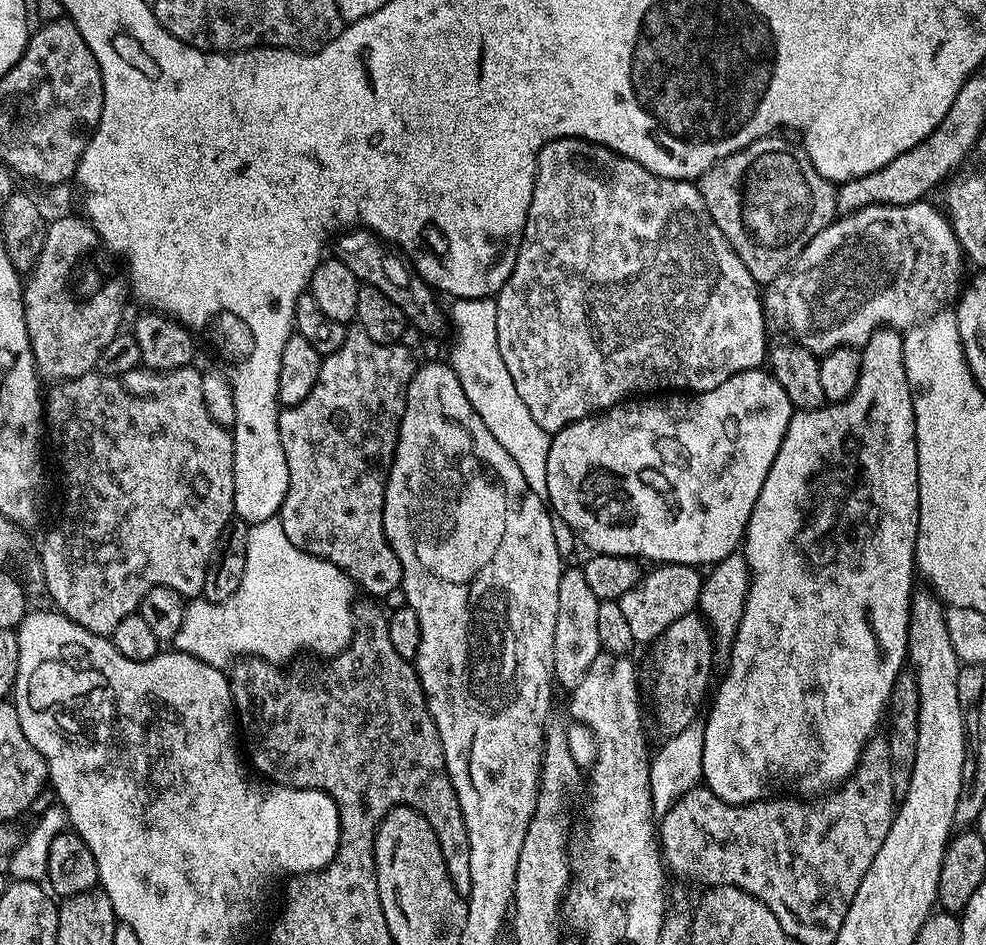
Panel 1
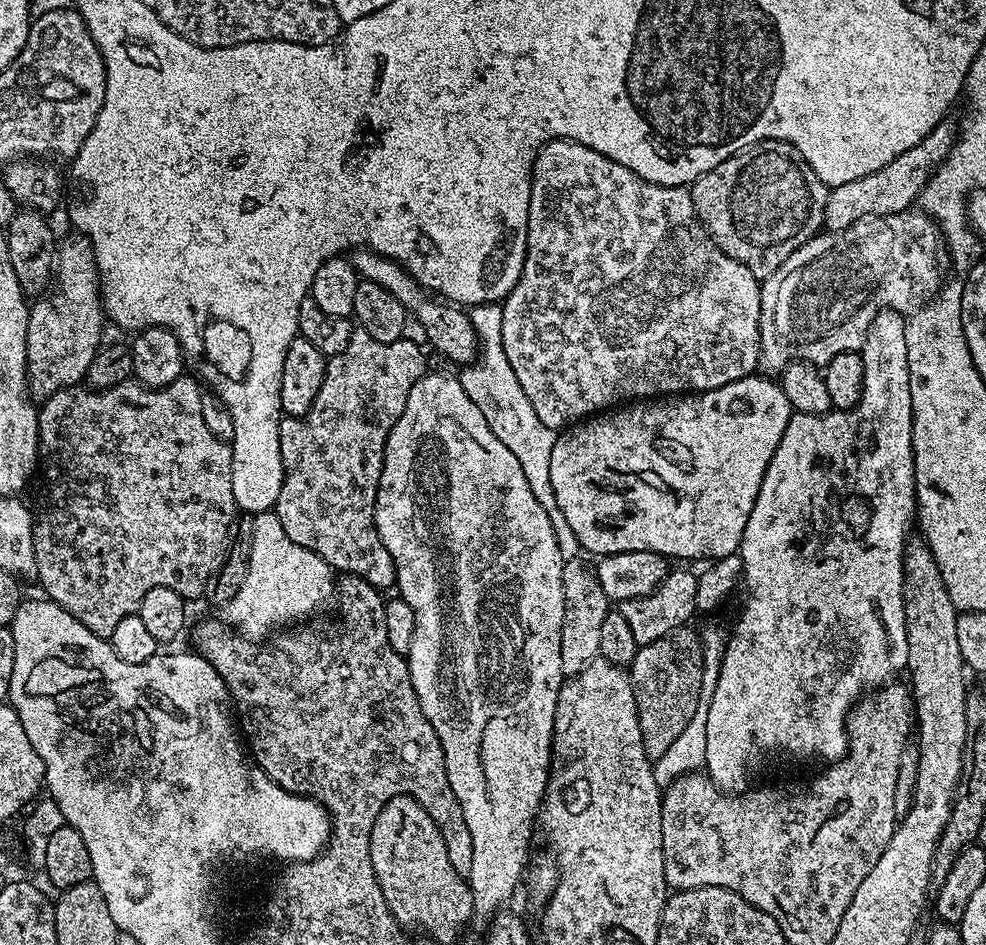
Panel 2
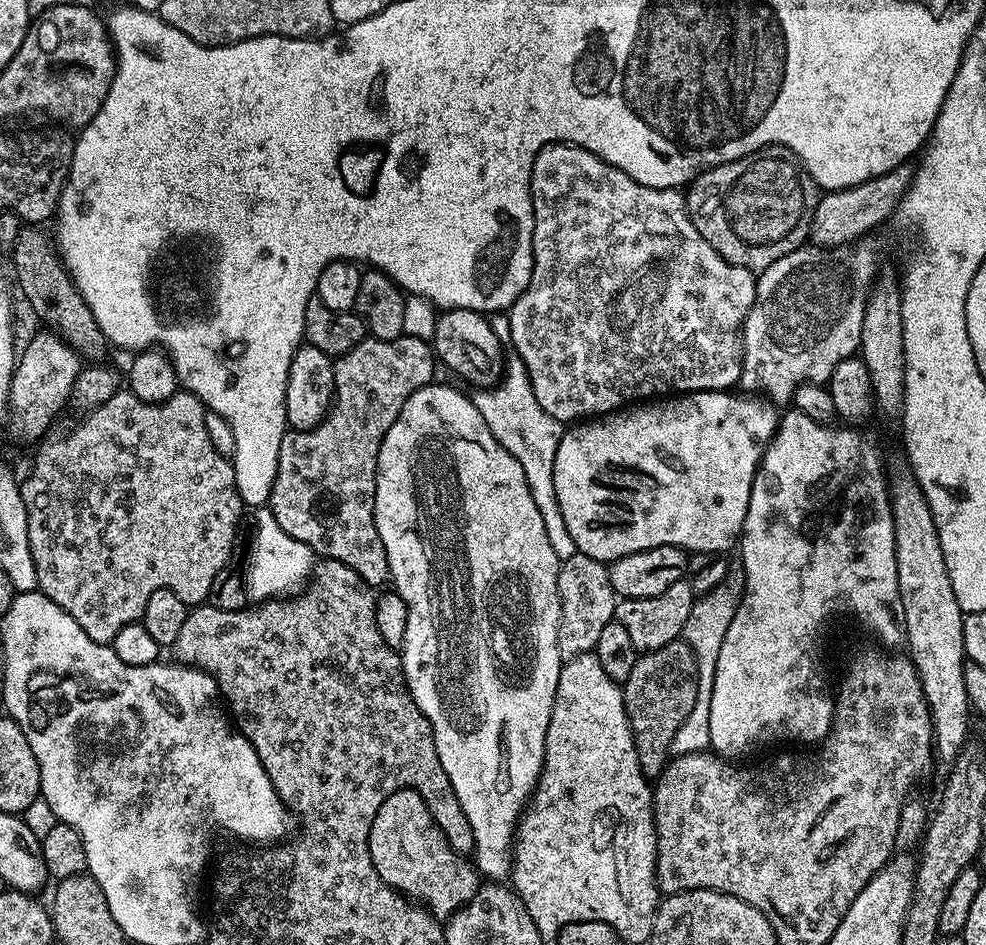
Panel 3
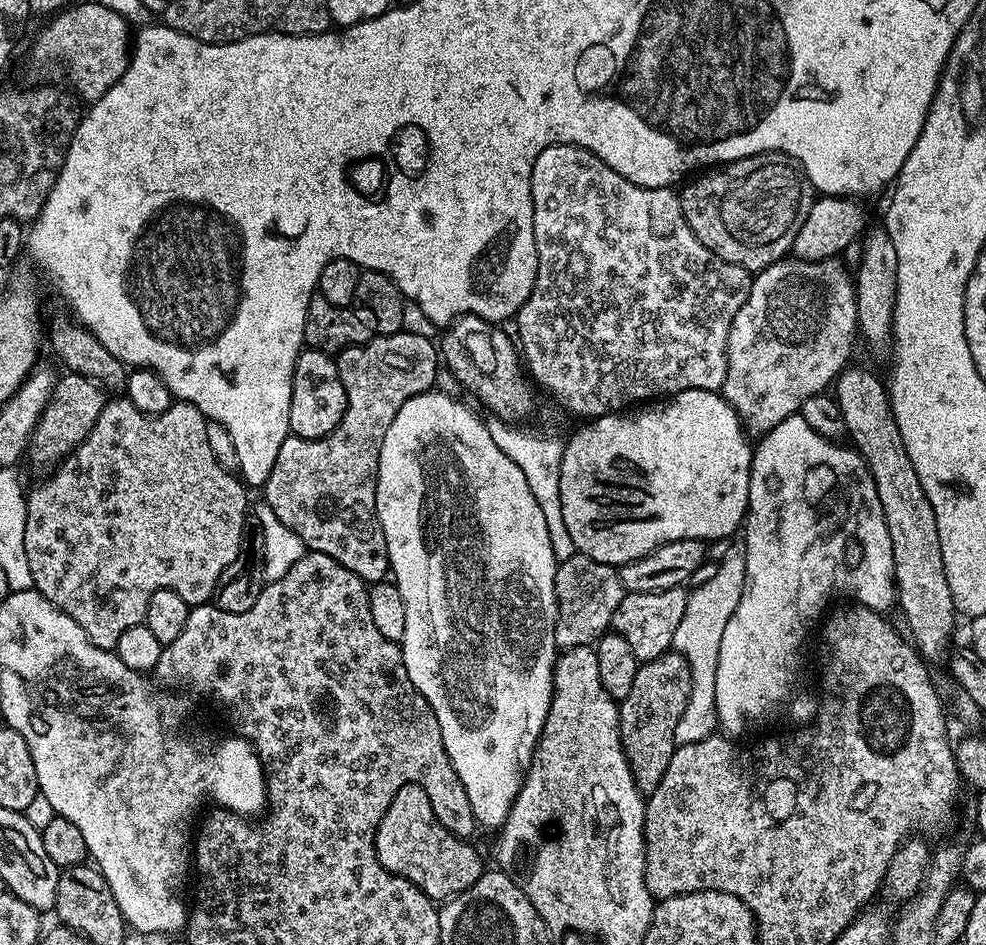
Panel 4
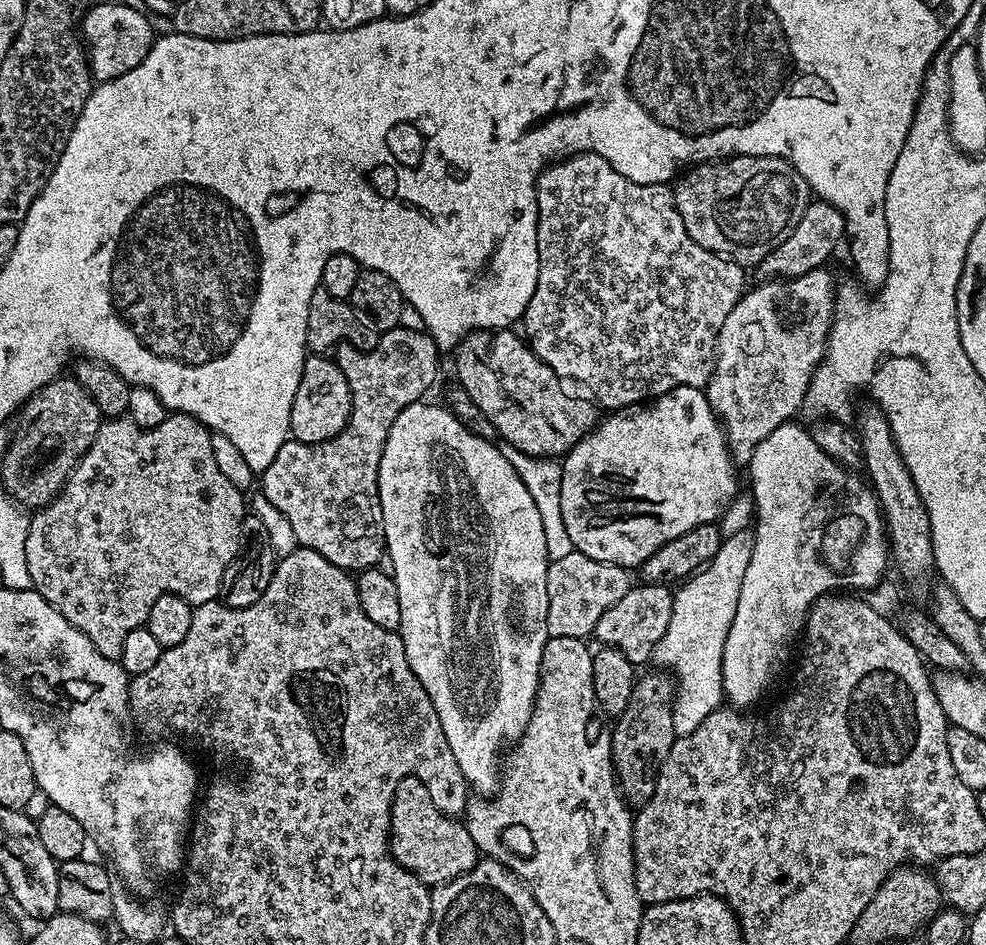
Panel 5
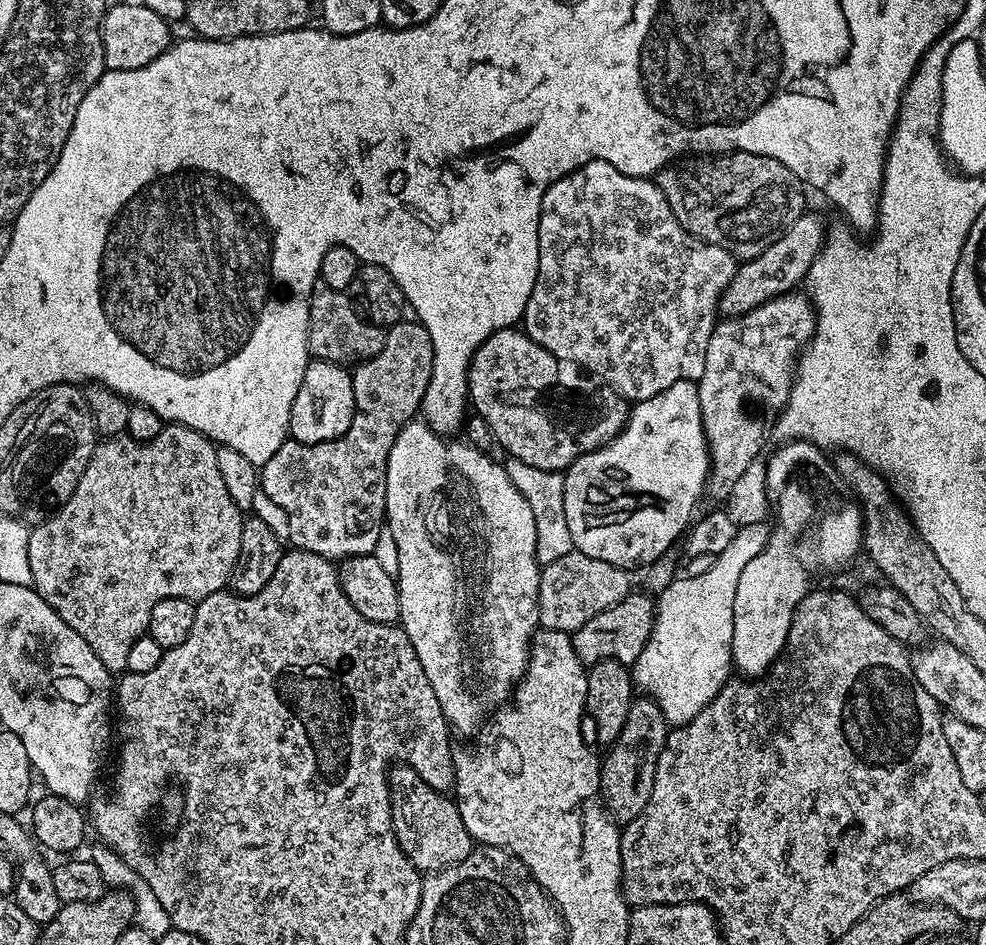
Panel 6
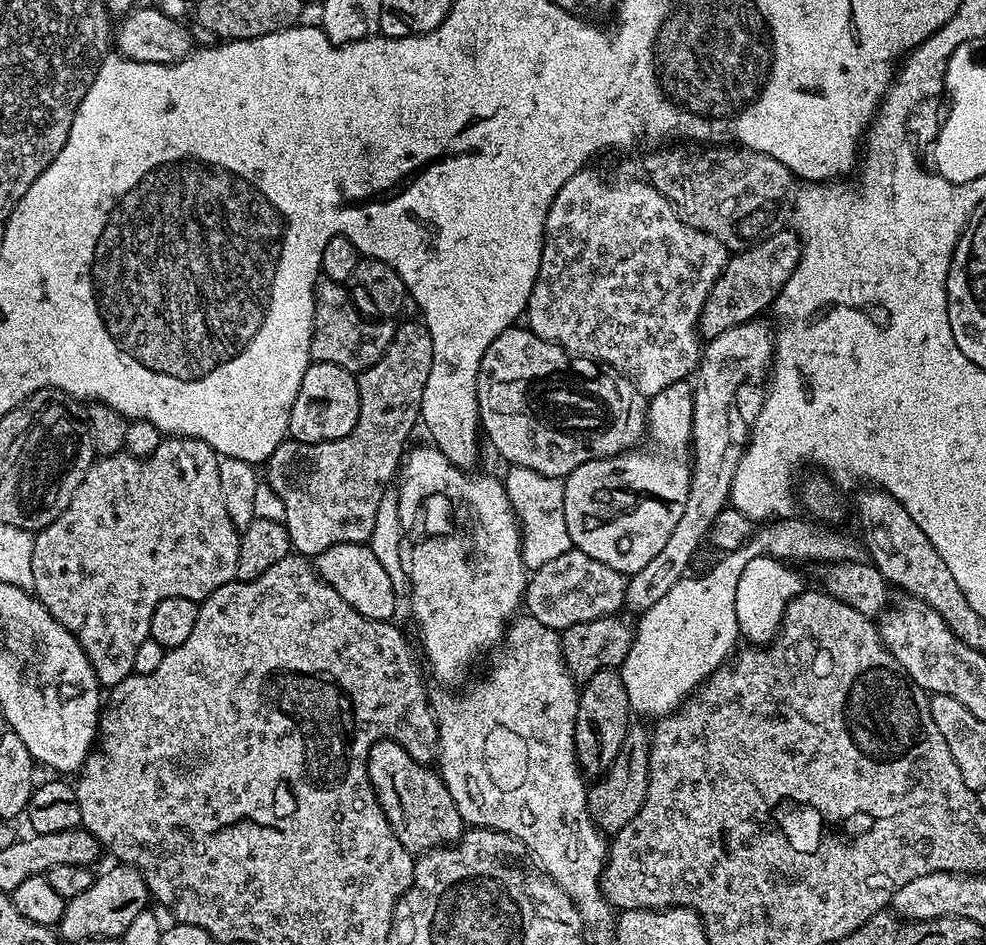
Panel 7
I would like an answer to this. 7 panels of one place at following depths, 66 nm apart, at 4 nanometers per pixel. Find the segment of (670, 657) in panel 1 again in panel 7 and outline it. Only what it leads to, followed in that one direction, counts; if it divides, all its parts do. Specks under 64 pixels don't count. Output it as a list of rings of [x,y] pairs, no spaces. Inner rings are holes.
[[[633,723],[628,729],[626,738],[622,742],[622,750],[618,750],[618,758],[610,762],[603,776],[599,777],[588,789],[588,813],[596,824],[596,827],[605,834],[615,834],[630,822],[642,810],[642,802],[646,802],[646,790],[650,778],[650,732],[646,727]]]

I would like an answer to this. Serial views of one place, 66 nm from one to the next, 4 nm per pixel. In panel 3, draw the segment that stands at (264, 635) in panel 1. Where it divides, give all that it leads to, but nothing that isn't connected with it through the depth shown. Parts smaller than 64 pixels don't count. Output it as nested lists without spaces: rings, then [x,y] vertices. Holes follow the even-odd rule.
[[[261,506],[255,509],[256,536],[250,540],[250,563],[248,564],[248,595],[253,601],[263,602],[273,598],[291,598],[309,583],[314,567],[314,553],[306,542],[298,542],[298,538],[290,538],[282,526],[278,526],[278,518],[274,518],[271,507]]]

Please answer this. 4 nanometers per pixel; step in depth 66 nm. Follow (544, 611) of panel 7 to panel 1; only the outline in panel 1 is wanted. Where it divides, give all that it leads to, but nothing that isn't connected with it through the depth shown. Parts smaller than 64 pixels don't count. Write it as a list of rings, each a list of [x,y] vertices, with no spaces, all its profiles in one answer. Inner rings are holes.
[[[565,567],[558,582],[558,626],[554,638],[554,680],[565,690],[571,690],[586,678],[590,662],[602,651],[598,638],[598,606],[600,599],[594,596],[579,567]]]

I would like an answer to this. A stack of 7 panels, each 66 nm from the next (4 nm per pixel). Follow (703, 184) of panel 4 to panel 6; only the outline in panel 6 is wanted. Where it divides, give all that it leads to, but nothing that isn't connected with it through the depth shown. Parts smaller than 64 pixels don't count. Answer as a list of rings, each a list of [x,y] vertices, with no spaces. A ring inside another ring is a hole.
[[[749,152],[696,154],[673,162],[656,173],[654,182],[662,190],[674,218],[691,236],[722,246],[741,261],[762,254],[806,212],[804,181],[782,162]]]

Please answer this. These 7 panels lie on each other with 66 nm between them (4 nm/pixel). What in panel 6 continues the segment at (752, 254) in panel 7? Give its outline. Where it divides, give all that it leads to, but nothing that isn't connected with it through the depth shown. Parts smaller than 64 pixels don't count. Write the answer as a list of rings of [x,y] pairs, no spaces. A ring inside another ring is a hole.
[[[811,212],[799,216],[794,226],[790,226],[790,230],[786,230],[786,234],[778,238],[778,242],[774,242],[766,250],[762,250],[762,254],[750,257],[737,267],[730,286],[726,286],[720,299],[719,315],[724,318],[741,316],[778,295],[793,291],[797,287],[796,283],[801,283],[807,277],[814,258],[824,246],[827,233],[828,225],[826,226],[822,217]]]

